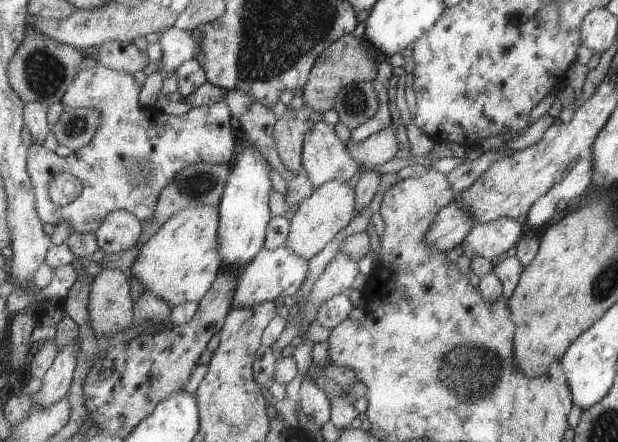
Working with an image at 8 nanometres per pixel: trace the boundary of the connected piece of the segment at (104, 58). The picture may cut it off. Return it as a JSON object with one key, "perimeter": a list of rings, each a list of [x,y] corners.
{"perimeter":[[[113,41],[103,43],[97,49],[97,62],[107,68],[135,74],[139,70],[145,70],[145,66],[151,62],[149,56],[141,52],[134,43]]]}

